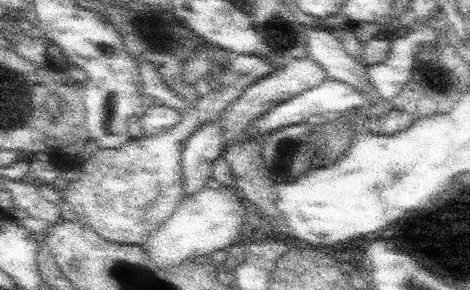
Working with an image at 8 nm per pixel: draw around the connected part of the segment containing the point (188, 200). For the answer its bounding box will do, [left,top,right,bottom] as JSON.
[140,184,248,269]

